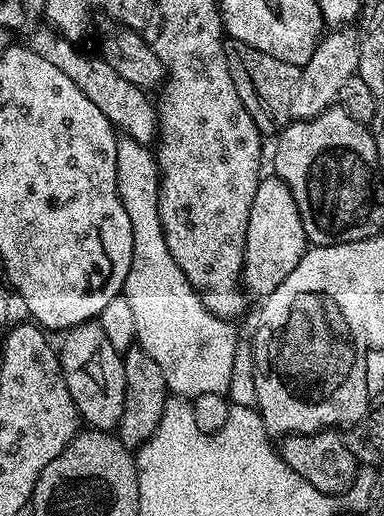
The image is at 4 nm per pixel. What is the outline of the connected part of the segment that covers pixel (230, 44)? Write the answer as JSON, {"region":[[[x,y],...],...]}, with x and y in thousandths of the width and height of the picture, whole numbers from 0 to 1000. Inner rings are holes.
{"region":[[[594,78],[581,97],[596,122],[596,145],[607,145],[607,169],[617,169],[617,184],[628,184],[628,200],[638,200],[638,215],[669,238],[677,260],[724,262],[760,233],[758,202],[763,176],[773,176],[773,153],[781,128],[742,122],[742,114],[711,114],[711,107],[690,107],[690,99],[669,99],[669,91],[648,91],[648,83]]]}

